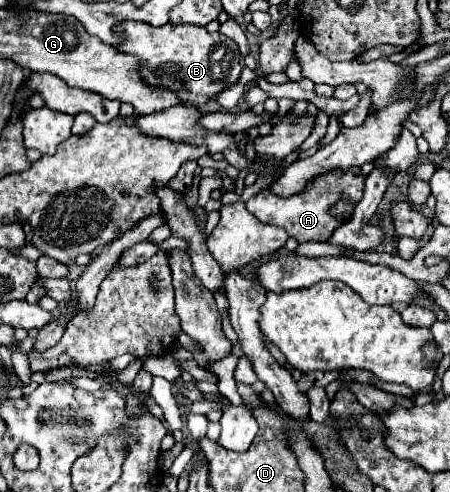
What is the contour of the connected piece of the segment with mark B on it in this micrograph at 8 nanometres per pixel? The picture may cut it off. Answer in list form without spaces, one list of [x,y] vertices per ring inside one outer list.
[[[124,21],[118,23],[118,31],[126,35],[126,41],[118,49],[140,57],[144,81],[174,89],[184,103],[204,105],[220,91],[234,85],[244,69],[238,45],[222,33],[208,33],[206,27],[200,25],[166,23],[162,27],[152,27],[140,21]]]

